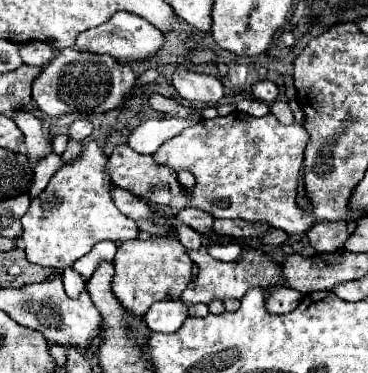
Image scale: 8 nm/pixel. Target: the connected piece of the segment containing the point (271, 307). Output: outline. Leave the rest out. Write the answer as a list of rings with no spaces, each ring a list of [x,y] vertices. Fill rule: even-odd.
[[[273,286],[269,290],[269,296],[265,298],[265,308],[269,314],[289,314],[297,308],[301,300],[301,294],[297,290],[285,288],[285,286]]]

